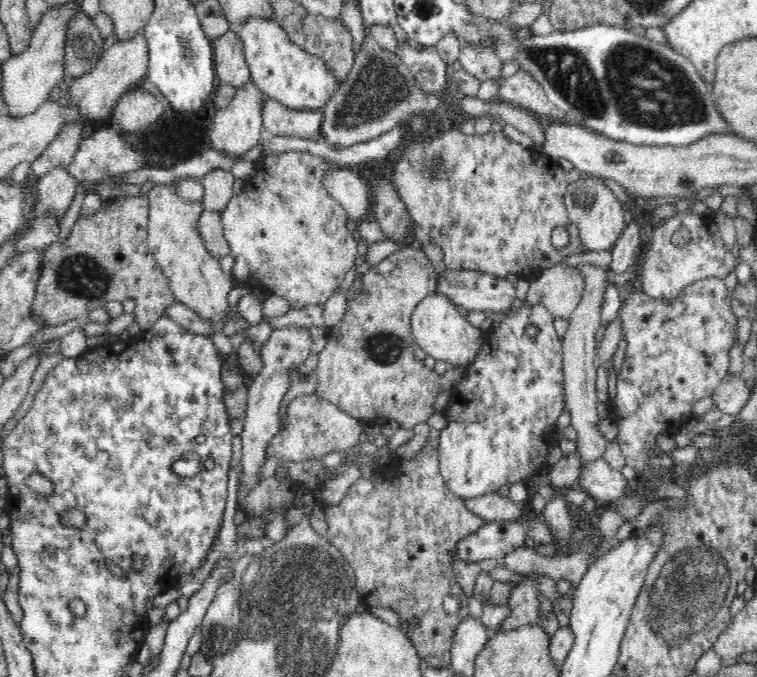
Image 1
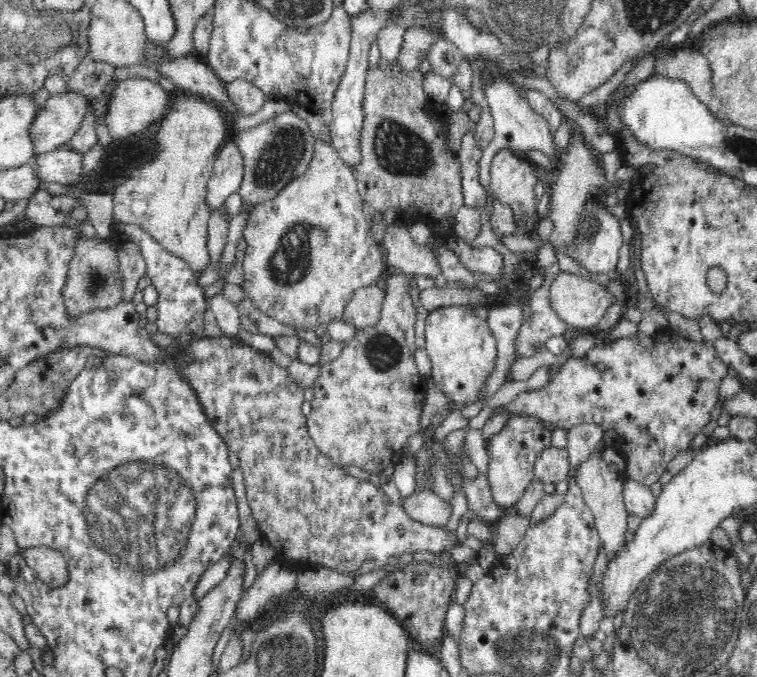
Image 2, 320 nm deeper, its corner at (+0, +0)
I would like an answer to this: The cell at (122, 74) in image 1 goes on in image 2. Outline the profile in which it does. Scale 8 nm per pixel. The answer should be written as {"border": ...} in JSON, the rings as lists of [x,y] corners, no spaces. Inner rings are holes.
{"border":[[[70,90],[51,96],[36,113],[31,124],[31,141],[35,155],[66,146],[82,124],[91,107],[90,98]]]}

